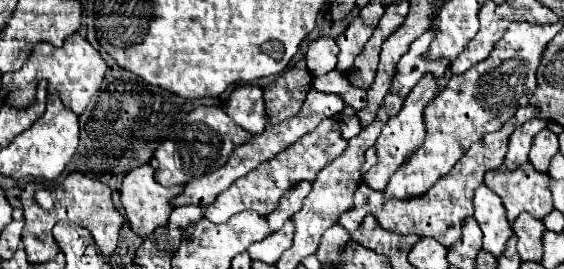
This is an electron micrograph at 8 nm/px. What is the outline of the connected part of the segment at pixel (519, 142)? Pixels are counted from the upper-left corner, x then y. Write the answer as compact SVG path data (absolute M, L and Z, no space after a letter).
M531 119L527 123L523 123L519 129L515 129L515 133L509 139L509 151L505 157L505 165L509 169L517 169L519 165L523 165L527 161L533 137L547 127L545 119Z

